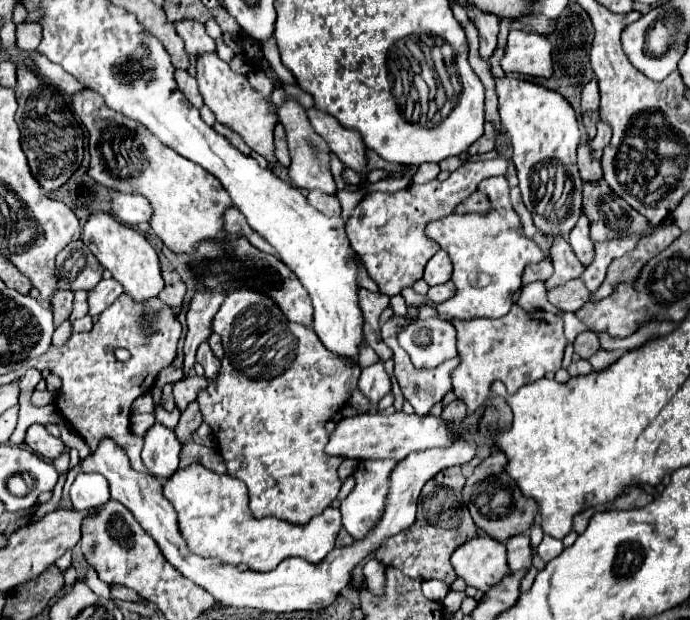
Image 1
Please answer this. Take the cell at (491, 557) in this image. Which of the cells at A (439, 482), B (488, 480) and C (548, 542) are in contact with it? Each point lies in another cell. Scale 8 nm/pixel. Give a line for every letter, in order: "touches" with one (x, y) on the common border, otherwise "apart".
A: touches (457, 549)
B: touches (492, 536)
C: apart

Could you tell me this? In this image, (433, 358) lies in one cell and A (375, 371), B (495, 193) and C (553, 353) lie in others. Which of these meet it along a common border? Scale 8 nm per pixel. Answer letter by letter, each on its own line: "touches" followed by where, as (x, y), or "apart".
A: apart
B: touches (443, 320)
C: touches (455, 337)

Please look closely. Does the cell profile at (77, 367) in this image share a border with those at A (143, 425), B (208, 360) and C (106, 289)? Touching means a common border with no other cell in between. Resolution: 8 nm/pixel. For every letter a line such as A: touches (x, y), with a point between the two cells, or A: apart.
A: touches (130, 428)
B: apart
C: touches (110, 304)

